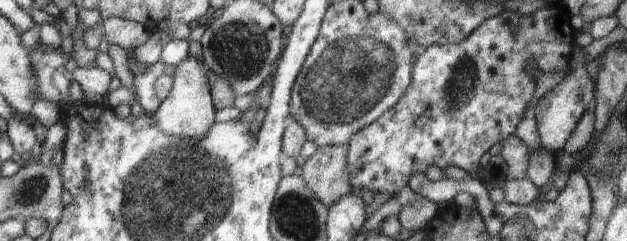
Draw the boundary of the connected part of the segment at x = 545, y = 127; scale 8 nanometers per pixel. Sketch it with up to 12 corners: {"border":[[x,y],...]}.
{"border":[[573,72],[533,107],[540,143],[559,152],[594,96]]}

